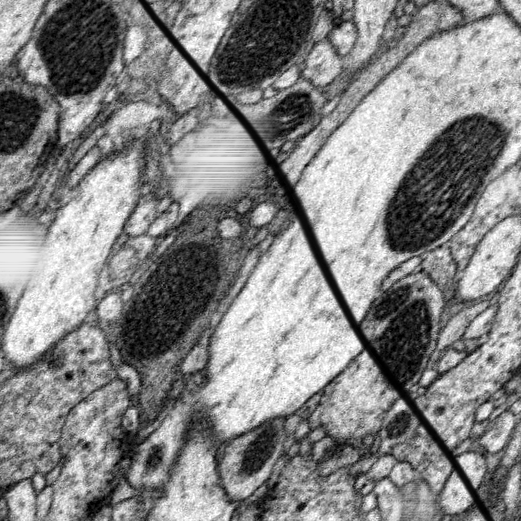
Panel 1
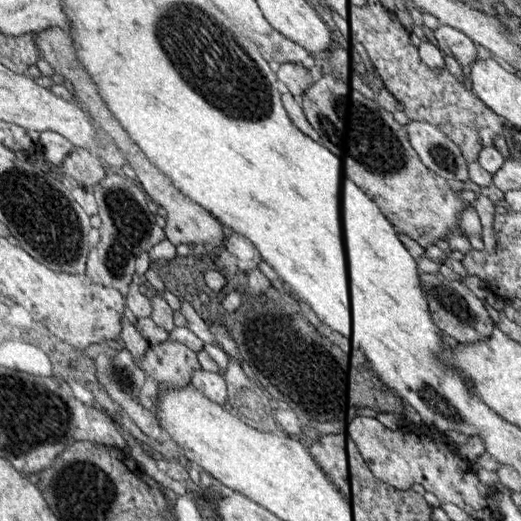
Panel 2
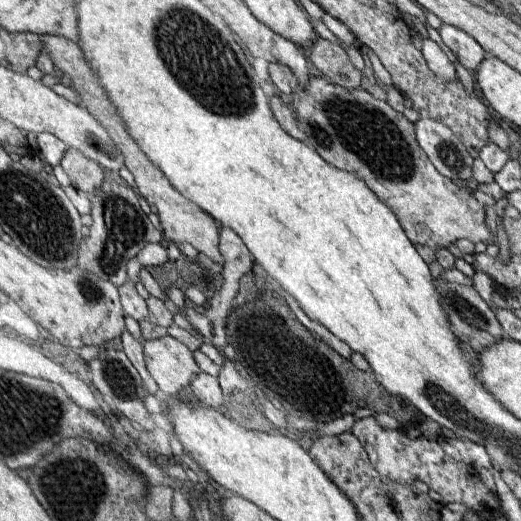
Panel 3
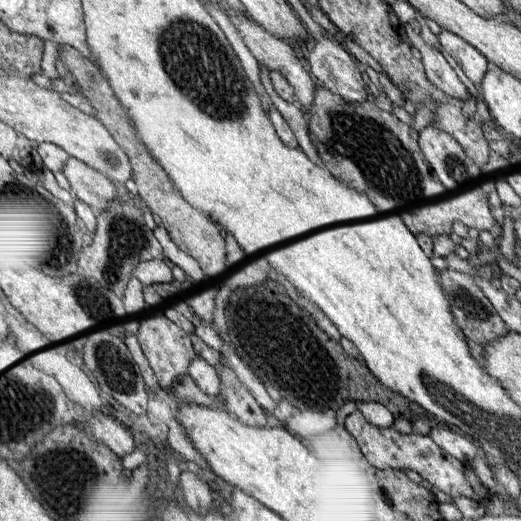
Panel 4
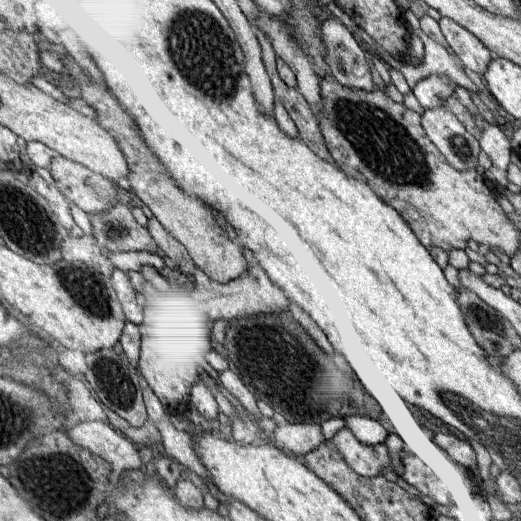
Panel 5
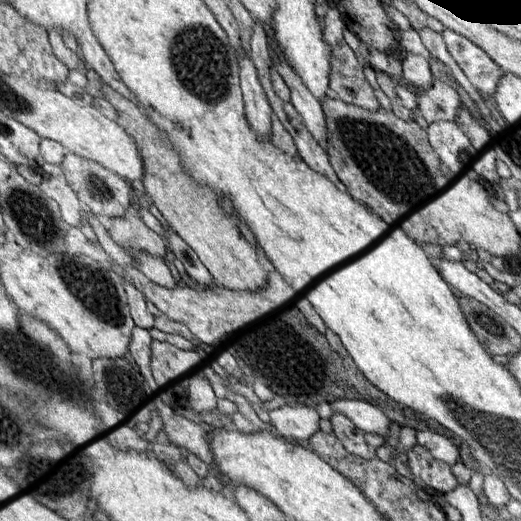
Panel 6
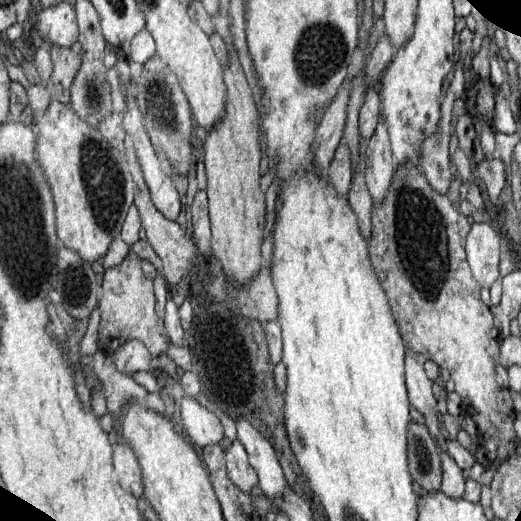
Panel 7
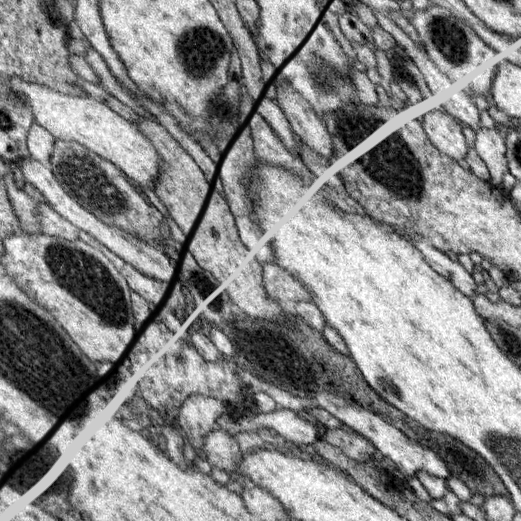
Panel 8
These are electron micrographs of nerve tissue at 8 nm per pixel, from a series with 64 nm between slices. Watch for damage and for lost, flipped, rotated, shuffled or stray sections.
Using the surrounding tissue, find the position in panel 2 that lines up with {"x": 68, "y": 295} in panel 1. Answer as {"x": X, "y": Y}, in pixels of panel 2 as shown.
{"x": 274, "y": 462}

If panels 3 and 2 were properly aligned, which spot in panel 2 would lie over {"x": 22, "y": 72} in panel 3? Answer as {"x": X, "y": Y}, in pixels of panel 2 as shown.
{"x": 25, "y": 72}

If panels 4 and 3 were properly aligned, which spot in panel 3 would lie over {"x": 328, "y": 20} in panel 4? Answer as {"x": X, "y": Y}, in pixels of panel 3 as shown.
{"x": 326, "y": 12}

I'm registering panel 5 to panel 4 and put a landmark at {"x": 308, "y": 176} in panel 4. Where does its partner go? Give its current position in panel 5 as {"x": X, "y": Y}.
{"x": 311, "y": 164}

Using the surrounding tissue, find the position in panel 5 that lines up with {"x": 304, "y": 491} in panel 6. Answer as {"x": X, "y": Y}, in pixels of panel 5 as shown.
{"x": 300, "y": 506}

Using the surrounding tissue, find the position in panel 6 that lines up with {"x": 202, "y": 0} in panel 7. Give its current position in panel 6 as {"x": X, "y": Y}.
{"x": 73, "y": 78}

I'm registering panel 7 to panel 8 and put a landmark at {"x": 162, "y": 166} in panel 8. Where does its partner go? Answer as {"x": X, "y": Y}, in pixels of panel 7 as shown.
{"x": 227, "y": 127}

